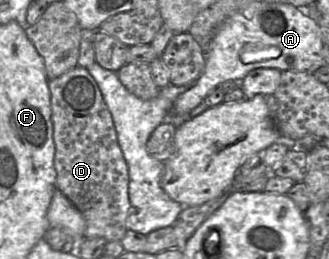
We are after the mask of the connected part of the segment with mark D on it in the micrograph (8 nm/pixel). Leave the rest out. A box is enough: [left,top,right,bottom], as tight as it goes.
[48,65,131,242]

